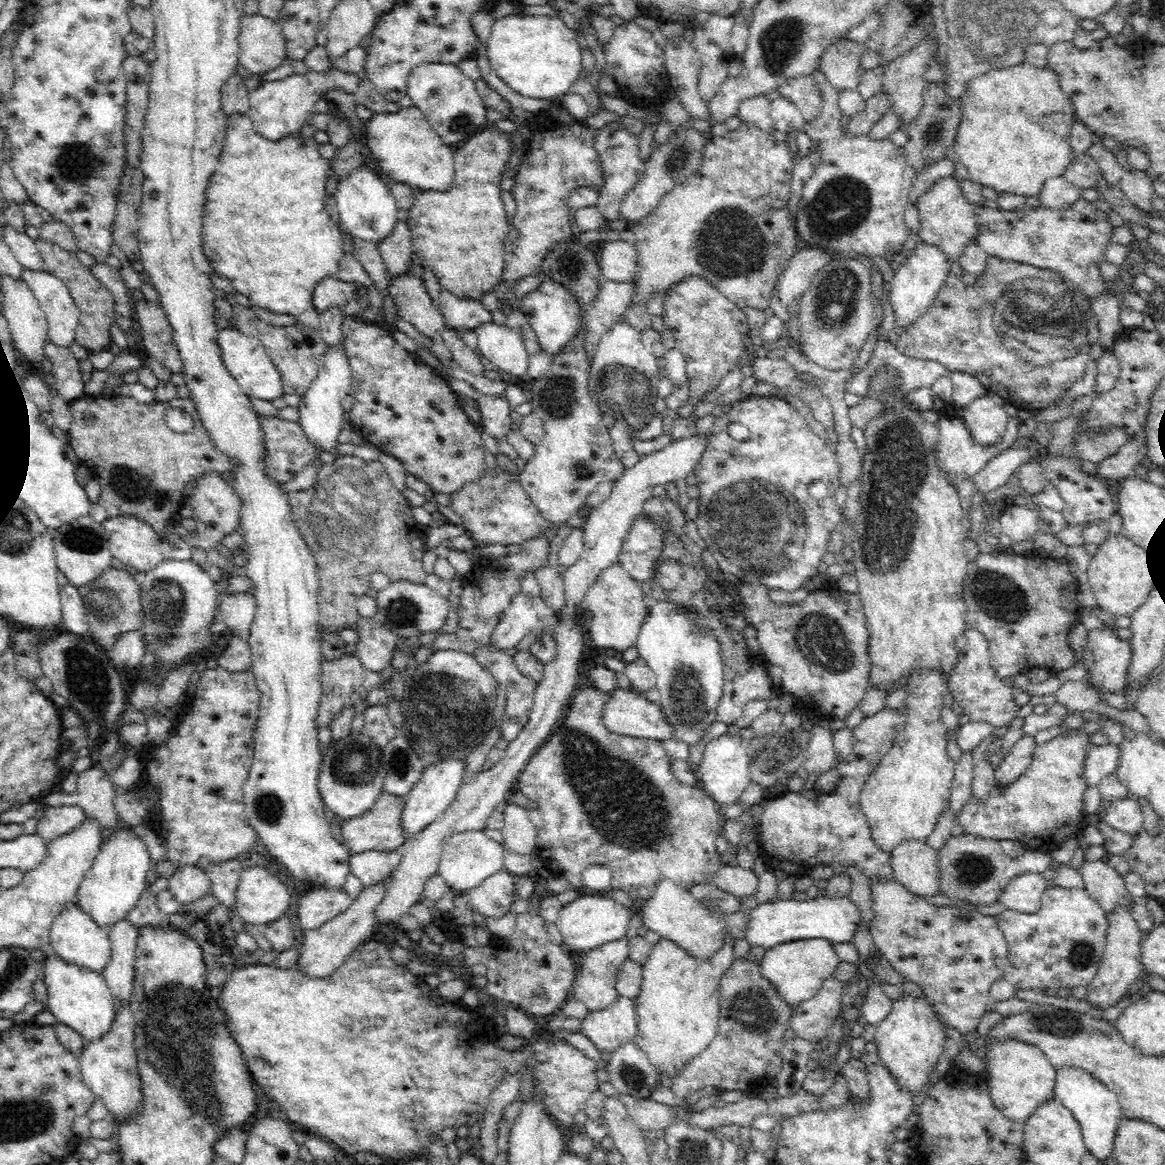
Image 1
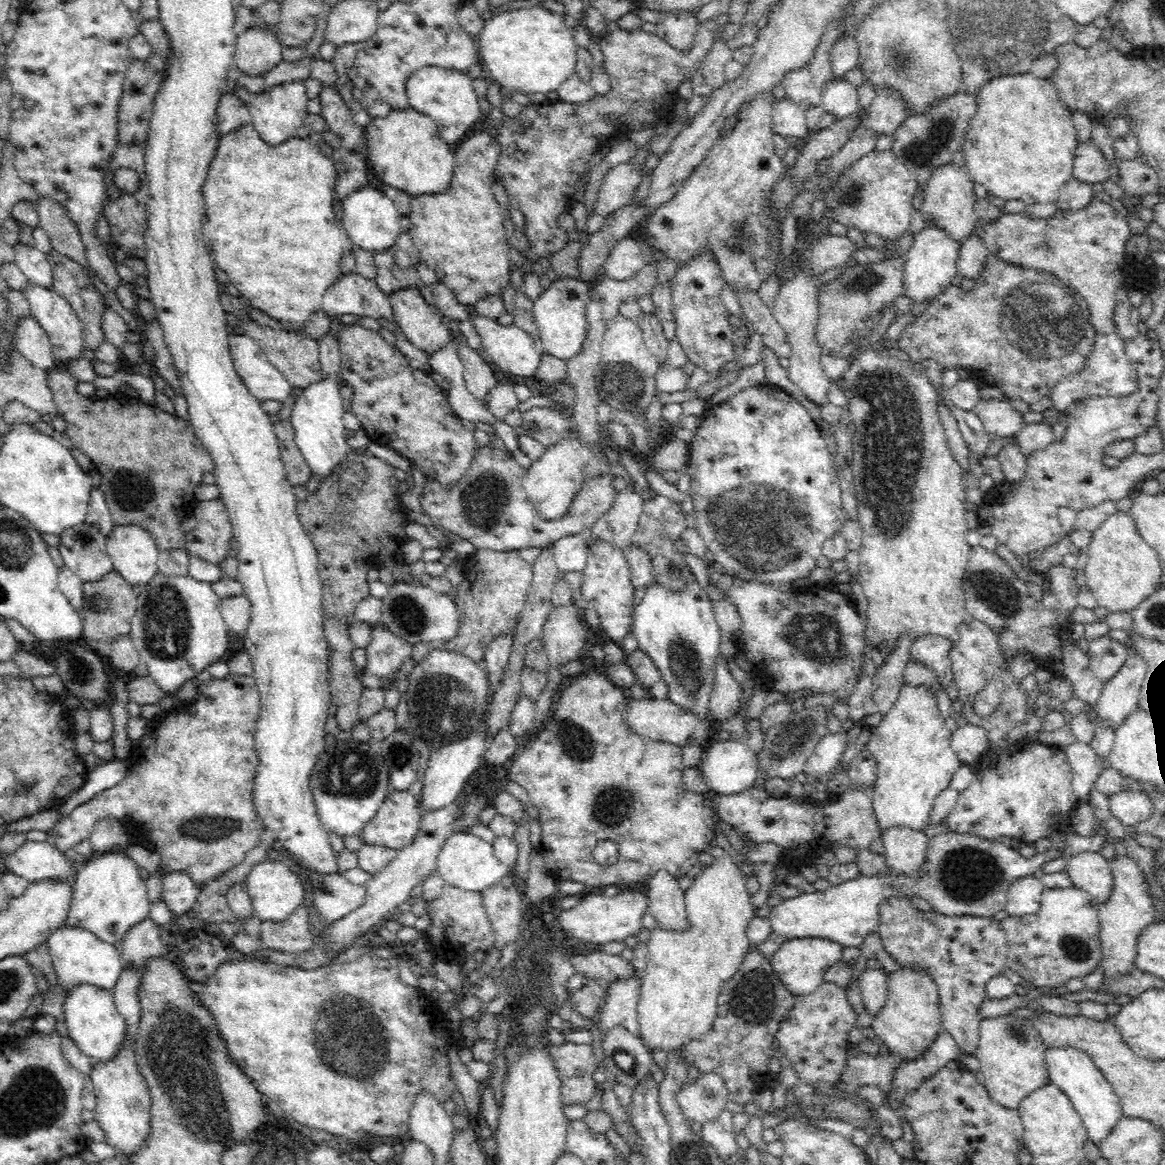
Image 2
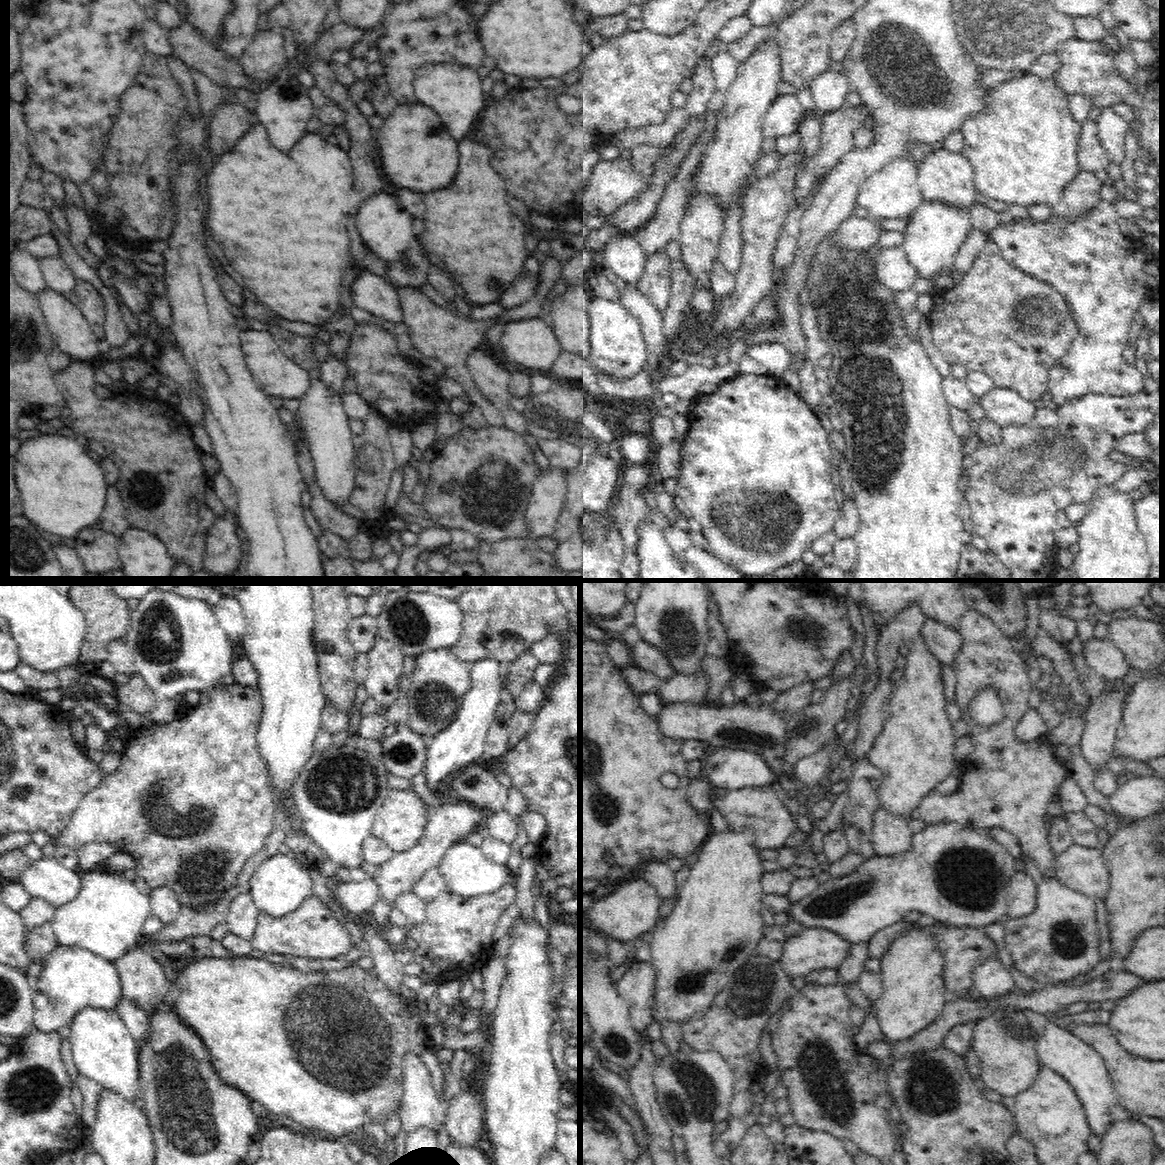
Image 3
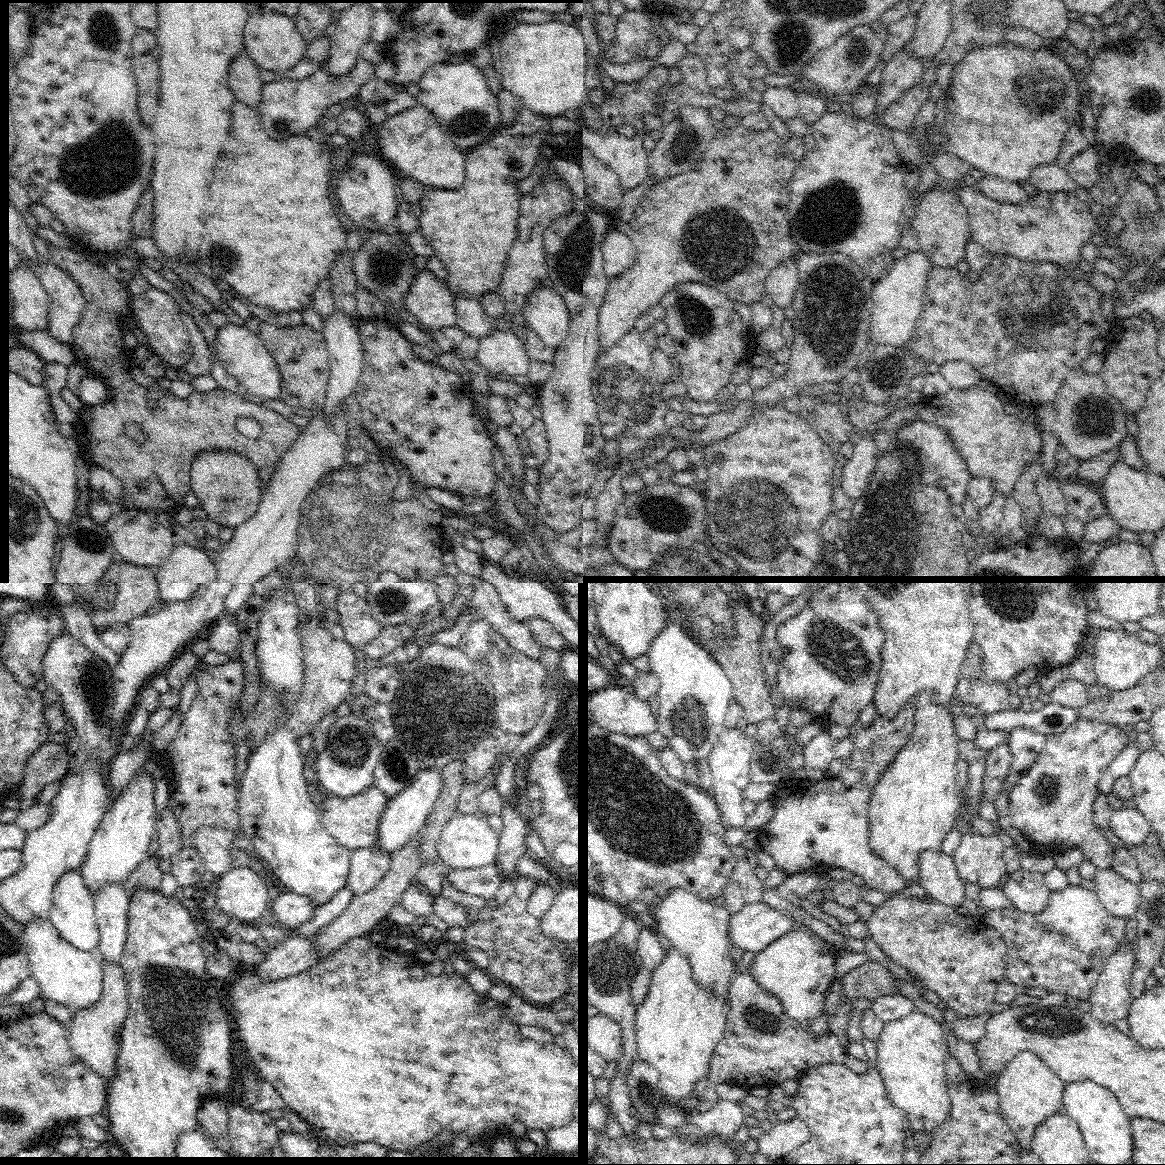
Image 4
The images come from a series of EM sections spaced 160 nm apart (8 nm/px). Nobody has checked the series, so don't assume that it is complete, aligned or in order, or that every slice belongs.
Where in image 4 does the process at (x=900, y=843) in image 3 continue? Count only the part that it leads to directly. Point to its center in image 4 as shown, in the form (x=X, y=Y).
(x=936, y=872)

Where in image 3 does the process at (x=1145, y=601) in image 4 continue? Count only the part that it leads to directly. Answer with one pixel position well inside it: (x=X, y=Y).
(x=1113, y=561)

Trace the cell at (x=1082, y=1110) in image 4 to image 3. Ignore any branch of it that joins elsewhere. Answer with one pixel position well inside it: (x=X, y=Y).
(x=1076, y=1060)

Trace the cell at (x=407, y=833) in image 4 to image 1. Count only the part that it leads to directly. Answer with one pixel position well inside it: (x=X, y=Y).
(x=436, y=791)

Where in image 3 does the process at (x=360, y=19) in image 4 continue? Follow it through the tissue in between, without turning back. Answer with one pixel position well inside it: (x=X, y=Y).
(x=366, y=5)

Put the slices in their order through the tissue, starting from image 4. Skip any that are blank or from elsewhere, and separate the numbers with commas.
4, 1, 2, 3

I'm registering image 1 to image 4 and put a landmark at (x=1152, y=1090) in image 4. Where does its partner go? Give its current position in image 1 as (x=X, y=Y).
(x=1147, y=1092)

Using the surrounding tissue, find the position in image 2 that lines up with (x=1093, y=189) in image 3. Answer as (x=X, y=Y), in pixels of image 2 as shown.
(x=1099, y=194)

